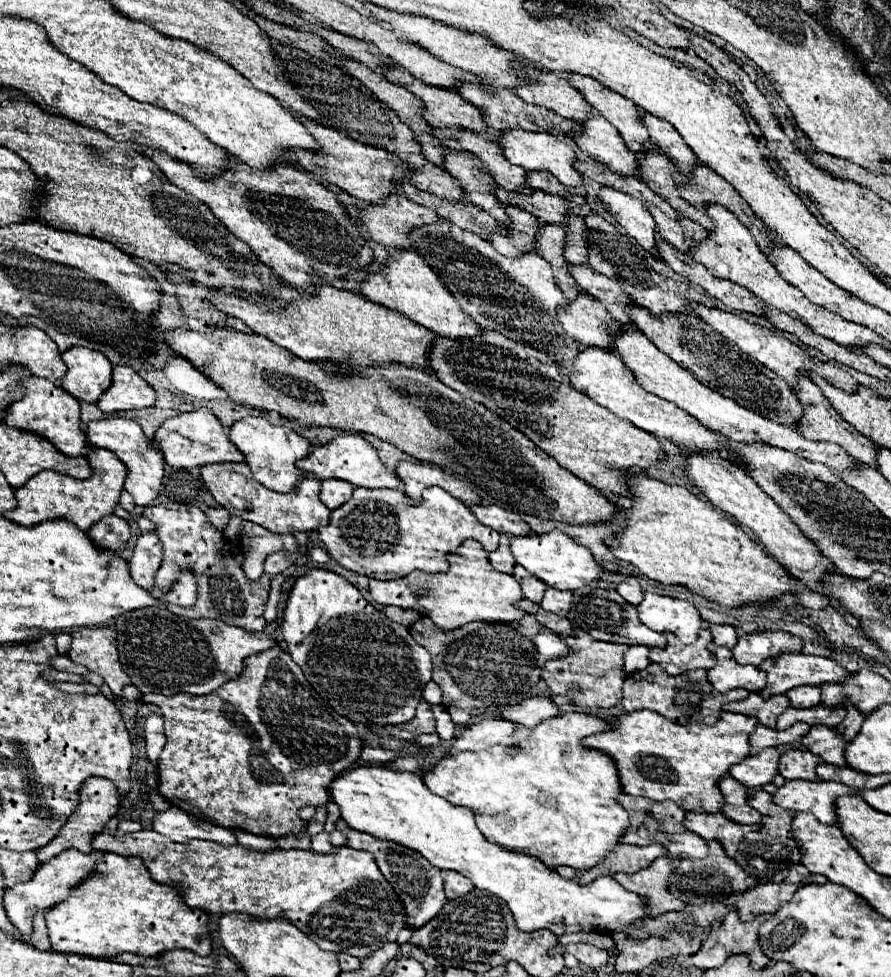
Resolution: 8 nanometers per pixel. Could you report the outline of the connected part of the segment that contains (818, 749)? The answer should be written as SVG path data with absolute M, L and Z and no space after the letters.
M814 726L814 730L810 730L804 738L802 744L818 754L824 762L830 762L834 766L846 766L846 738L842 738L842 734L838 734L836 728L828 728L828 726Z

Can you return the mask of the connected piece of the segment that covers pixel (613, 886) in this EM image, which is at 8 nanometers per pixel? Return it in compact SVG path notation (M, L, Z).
M360 766L338 776L330 784L330 792L340 806L340 816L350 828L408 846L420 852L432 866L468 876L478 890L486 890L508 904L522 932L548 928L556 936L570 932L610 936L614 930L622 930L634 940L648 936L642 926L636 926L638 920L648 916L646 898L628 892L612 876L596 878L586 886L576 880L564 880L538 858L488 842L478 830L470 808L452 806L432 794L416 774L394 772L382 766Z

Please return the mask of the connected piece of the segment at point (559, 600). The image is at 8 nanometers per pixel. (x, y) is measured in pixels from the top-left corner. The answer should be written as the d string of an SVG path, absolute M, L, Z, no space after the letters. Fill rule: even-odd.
M548 588L540 602L540 606L544 610L560 614L560 616L568 616L570 604L572 604L572 592L562 592L562 590L554 590L554 588Z

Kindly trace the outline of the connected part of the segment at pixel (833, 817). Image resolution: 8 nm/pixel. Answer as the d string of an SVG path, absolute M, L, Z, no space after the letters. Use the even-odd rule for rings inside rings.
M788 780L774 794L774 802L790 812L810 812L822 824L838 824L836 800L840 796L856 796L860 790L850 790L842 782L806 782Z

